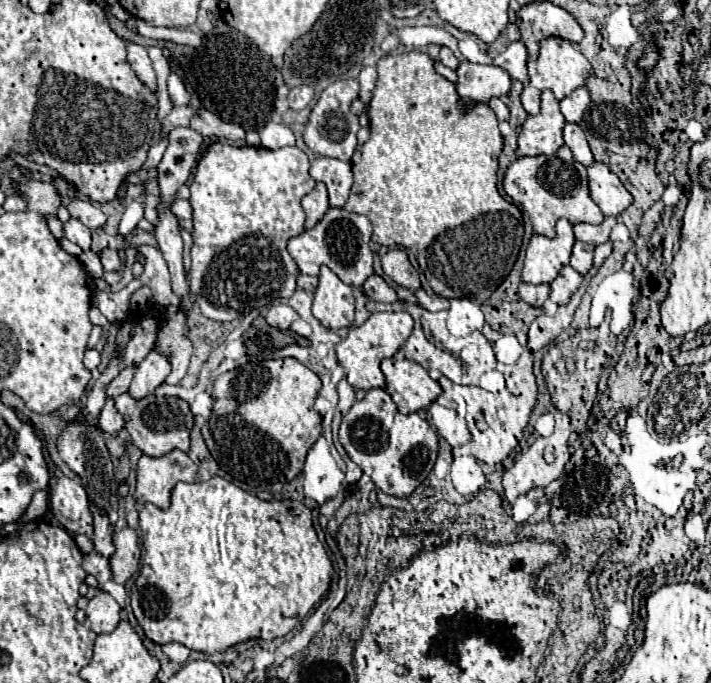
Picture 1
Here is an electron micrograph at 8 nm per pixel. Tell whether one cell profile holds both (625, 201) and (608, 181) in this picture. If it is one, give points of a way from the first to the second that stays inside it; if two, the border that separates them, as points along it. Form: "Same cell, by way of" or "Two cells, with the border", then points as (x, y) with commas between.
Same cell, by way of (614, 193)

